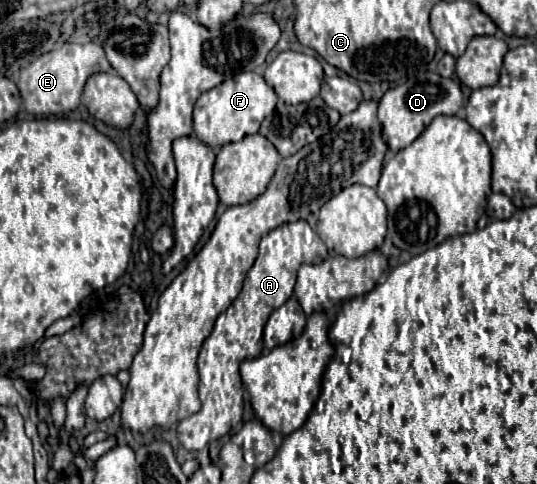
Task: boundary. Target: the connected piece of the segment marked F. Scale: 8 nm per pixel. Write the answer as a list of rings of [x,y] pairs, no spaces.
[[[239,73],[229,81],[205,91],[193,109],[193,127],[201,141],[209,147],[221,147],[233,141],[241,141],[245,135],[253,135],[259,131],[261,121],[275,111],[277,95],[273,87],[265,83],[265,79],[257,73]]]

